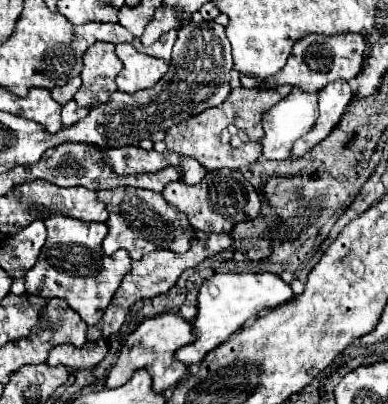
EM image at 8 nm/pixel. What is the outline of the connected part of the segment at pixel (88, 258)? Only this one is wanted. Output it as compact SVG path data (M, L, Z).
M36 205L34 215L40 217L48 229L46 243L38 255L36 265L26 273L26 293L40 295L44 299L64 297L74 307L74 311L86 321L86 325L96 325L104 309L112 301L116 289L120 287L124 275L132 267L128 251L120 249L116 255L108 257L100 251L102 239L106 235L104 223L84 223L66 215L52 215L46 207Z

